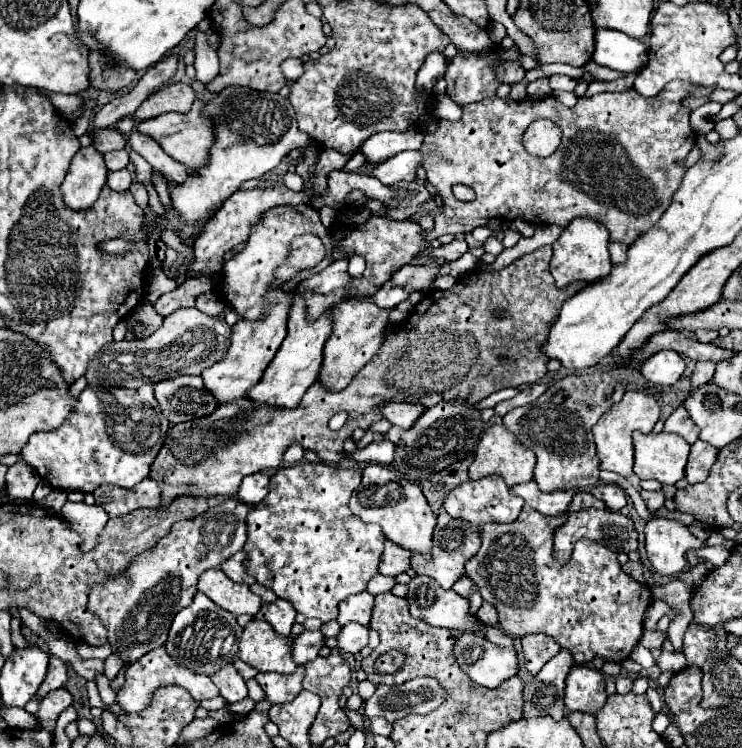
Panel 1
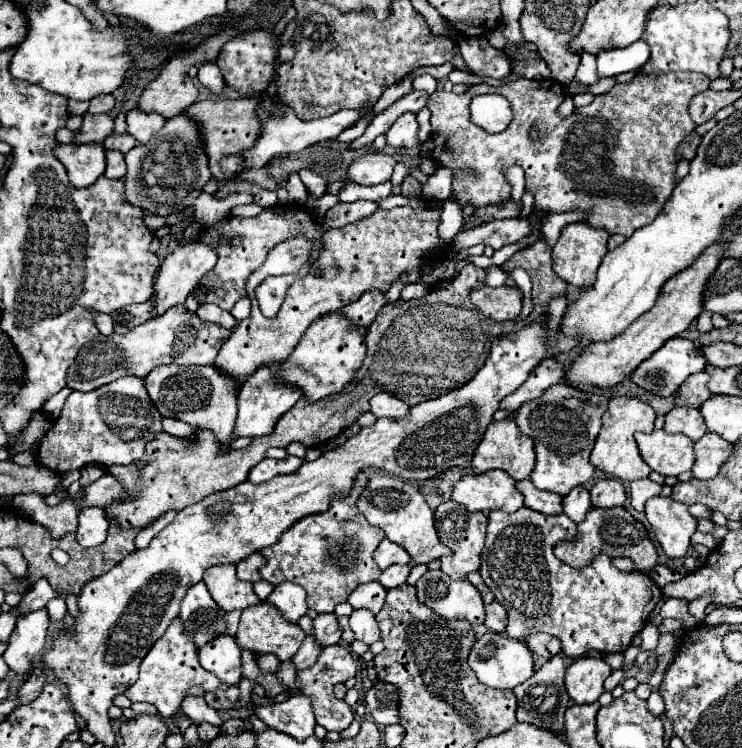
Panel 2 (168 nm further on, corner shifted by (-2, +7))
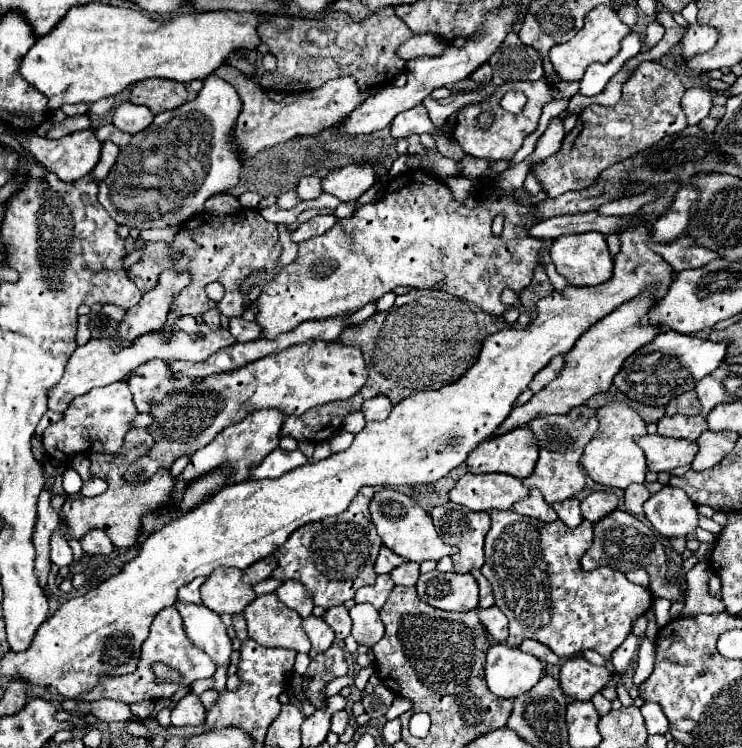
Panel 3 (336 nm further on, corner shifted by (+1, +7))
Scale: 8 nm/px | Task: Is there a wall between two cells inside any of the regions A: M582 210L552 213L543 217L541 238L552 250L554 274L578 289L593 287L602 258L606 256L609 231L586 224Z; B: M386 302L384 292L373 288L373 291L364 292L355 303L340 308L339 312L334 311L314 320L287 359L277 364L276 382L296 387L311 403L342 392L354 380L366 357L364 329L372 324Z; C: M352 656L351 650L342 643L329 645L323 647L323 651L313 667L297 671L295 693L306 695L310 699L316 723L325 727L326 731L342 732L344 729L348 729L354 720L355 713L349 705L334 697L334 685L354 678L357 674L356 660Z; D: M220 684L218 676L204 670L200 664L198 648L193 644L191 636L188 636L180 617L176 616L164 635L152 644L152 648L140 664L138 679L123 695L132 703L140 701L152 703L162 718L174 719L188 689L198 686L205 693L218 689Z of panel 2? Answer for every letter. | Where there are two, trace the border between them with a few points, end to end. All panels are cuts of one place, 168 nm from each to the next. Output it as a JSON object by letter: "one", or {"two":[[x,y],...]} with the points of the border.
{"A":{"two":[[585,222],[579,221],[566,224],[561,229],[552,248]]},"B":{"two":[[339,312],[356,326],[363,329]]},"C":"one","D":"one"}

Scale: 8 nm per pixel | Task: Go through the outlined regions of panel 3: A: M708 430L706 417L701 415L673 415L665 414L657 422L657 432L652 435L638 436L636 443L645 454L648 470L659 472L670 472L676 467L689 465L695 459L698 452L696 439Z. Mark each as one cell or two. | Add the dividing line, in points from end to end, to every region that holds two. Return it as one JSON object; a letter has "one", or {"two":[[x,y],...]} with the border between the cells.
{"A":{"two":[[656,433],[663,436],[695,441]]}}

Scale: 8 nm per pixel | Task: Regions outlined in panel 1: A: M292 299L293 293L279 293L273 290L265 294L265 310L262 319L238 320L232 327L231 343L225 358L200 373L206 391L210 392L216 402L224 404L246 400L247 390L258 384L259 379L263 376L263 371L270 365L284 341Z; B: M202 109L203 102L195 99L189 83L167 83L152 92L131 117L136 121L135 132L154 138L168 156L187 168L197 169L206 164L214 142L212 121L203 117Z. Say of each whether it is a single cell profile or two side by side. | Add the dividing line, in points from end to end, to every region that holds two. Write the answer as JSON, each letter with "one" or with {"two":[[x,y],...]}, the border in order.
{"A":"one","B":{"two":[[195,99],[185,113],[167,111],[142,119],[136,123]]}}

